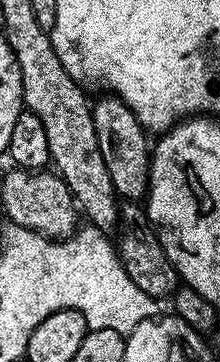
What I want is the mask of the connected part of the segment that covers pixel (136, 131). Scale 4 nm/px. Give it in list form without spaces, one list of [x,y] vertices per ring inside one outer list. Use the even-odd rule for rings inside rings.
[[[112,95],[111,100],[95,100],[91,106],[93,130],[97,130],[97,142],[101,146],[101,158],[105,158],[105,170],[113,182],[116,196],[127,202],[139,202],[147,195],[151,177],[151,148],[148,133],[137,122],[133,110],[123,103],[120,96]]]

